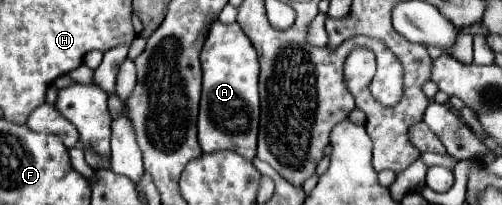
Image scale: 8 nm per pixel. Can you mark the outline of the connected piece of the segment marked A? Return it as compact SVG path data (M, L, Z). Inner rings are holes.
M215 21L209 29L201 51L203 67L203 95L199 107L199 145L205 153L219 149L233 149L239 155L253 159L257 149L259 129L259 63L257 51L245 37L237 23L223 25Z

